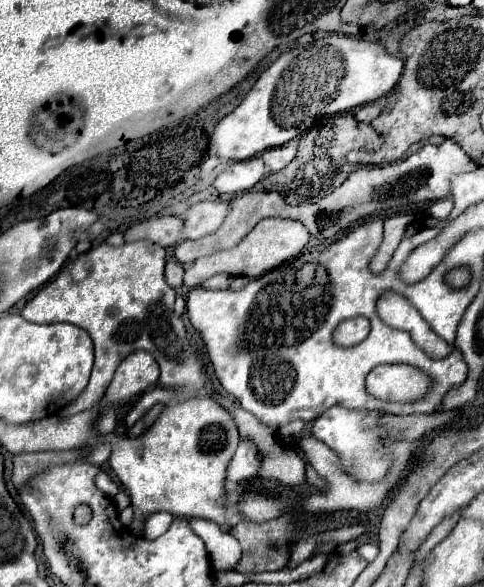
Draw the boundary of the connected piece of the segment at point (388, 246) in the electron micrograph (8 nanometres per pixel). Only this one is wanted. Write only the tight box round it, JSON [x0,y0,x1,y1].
[371,215,413,271]

